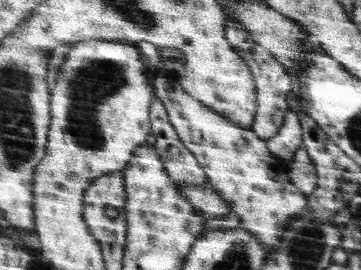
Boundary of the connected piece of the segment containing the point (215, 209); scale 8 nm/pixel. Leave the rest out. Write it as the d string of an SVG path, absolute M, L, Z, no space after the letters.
M178 183L177 185L179 190L183 189L183 194L187 193L186 199L191 201L195 210L205 215L205 219L213 221L213 219L219 219L219 217L225 217L225 215L232 213L230 203L222 197L222 194L211 183L207 183L205 187Z

